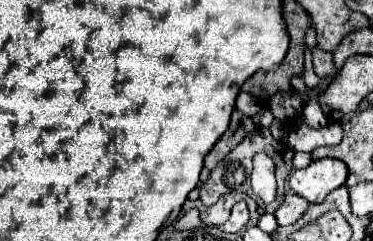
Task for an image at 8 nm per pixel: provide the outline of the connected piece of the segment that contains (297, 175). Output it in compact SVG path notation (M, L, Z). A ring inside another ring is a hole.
M334 158L312 160L308 168L294 170L290 176L290 188L308 202L322 202L328 192L344 186L348 168L344 162Z

